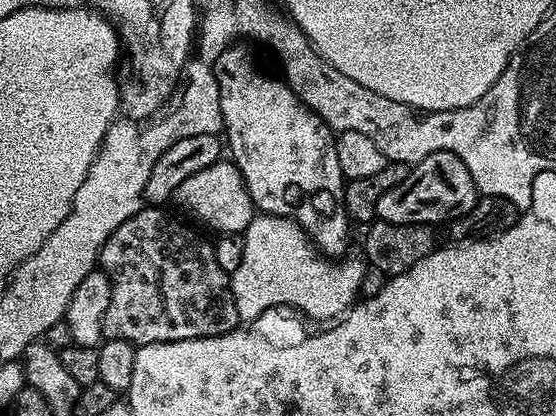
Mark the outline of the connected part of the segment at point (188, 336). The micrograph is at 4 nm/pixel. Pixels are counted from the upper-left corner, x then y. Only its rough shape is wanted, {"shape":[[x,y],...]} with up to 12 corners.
{"shape":[[158,206],[104,242],[105,331],[201,340],[240,321],[213,243]]}

